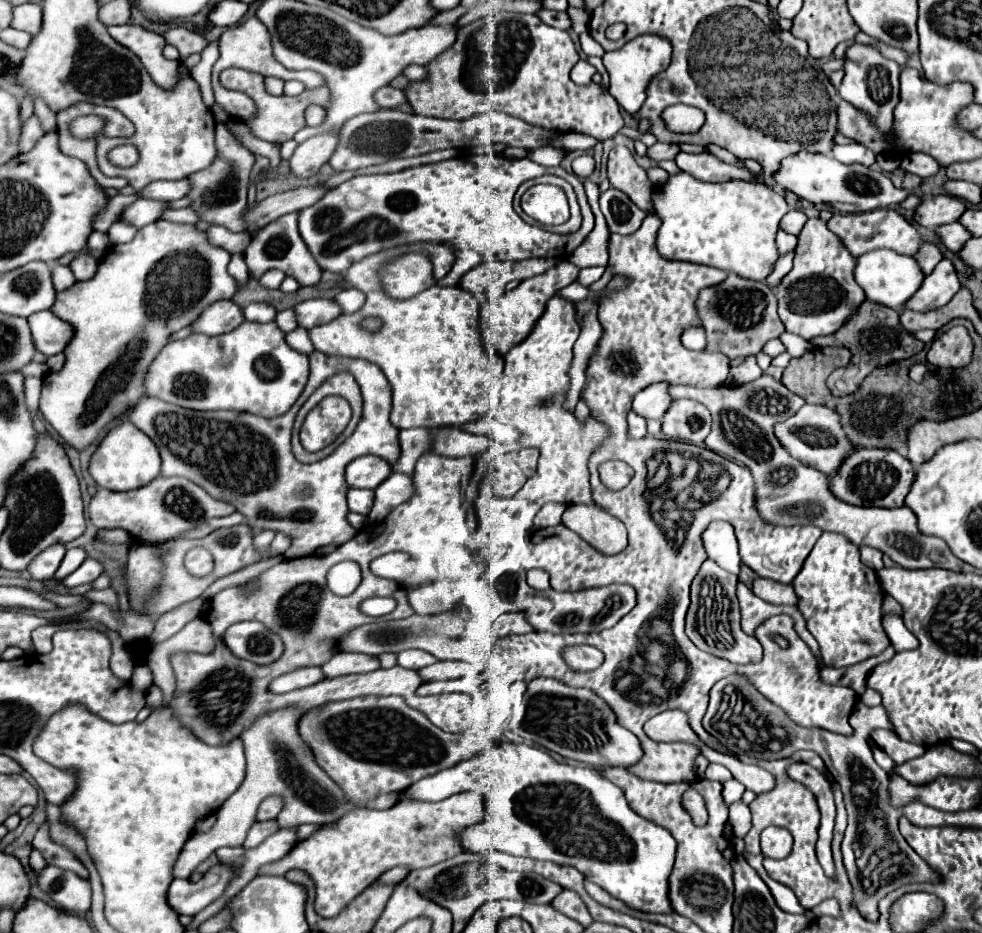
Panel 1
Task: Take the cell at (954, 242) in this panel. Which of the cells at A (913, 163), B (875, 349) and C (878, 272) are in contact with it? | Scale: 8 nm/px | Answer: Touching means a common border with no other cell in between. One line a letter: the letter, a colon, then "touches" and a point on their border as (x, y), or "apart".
A: apart
B: apart
C: apart

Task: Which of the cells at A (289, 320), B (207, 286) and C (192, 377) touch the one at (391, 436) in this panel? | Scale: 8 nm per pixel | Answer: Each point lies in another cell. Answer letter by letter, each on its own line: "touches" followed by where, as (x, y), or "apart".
A: apart
B: touches (135, 404)
C: touches (235, 410)

